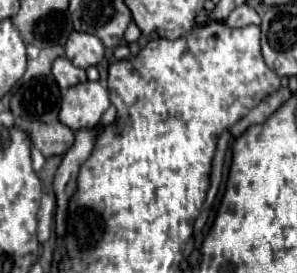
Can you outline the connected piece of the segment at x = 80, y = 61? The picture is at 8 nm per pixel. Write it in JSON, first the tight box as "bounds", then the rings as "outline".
{"bounds":[65,31,105,69],"outline":[[[73,31],[65,45],[67,59],[75,67],[81,67],[81,69],[97,65],[103,59],[103,53],[105,53],[103,43],[95,35],[89,35],[89,33]]]}

